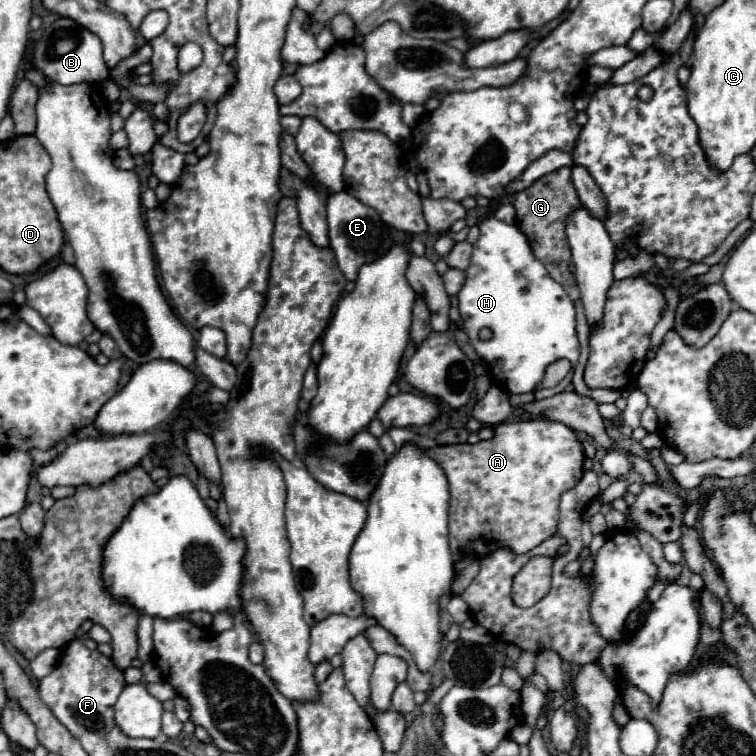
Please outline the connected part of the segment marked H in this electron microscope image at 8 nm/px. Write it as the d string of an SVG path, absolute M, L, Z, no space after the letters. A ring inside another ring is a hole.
M485 217L479 223L481 235L477 243L473 245L473 257L471 265L467 267L465 275L465 285L461 287L457 299L459 299L459 311L463 317L463 331L469 335L471 345L475 347L477 355L487 361L489 365L497 365L501 369L501 385L509 393L533 393L535 399L545 399L553 397L555 393L565 391L565 387L573 379L573 371L561 381L561 385L553 389L537 389L537 385L543 379L545 367L557 359L569 359L571 365L575 367L579 361L579 341L577 341L577 331L575 331L575 305L565 293L565 289L555 283L549 275L543 263L535 259L527 237L515 227L507 225L495 217ZM481 329L491 329L491 339L483 341L479 337Z

